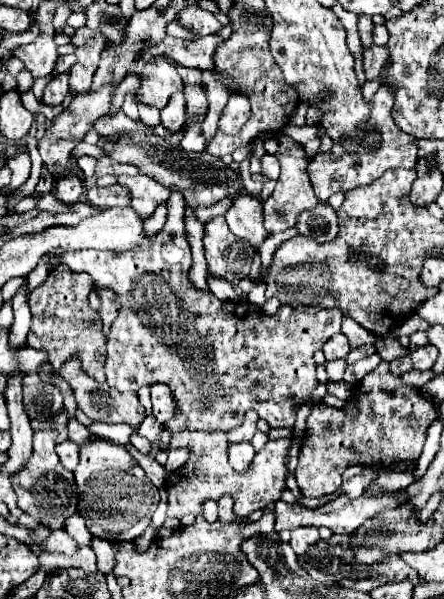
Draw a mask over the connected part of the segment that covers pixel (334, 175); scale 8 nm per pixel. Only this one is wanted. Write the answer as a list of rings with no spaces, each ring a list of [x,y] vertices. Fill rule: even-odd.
[[[380,89],[372,99],[370,99],[370,115],[368,115],[368,125],[380,129],[380,149],[376,149],[376,153],[364,153],[364,149],[356,149],[356,153],[344,153],[344,147],[340,145],[340,141],[334,143],[332,151],[328,153],[318,153],[314,155],[308,173],[310,173],[310,181],[314,185],[314,193],[320,201],[326,201],[332,193],[342,191],[348,193],[356,187],[368,185],[374,179],[382,177],[386,169],[390,167],[404,167],[404,169],[414,169],[416,161],[418,161],[418,149],[416,149],[416,139],[414,136],[404,133],[402,129],[388,129],[388,97],[386,93]]]

